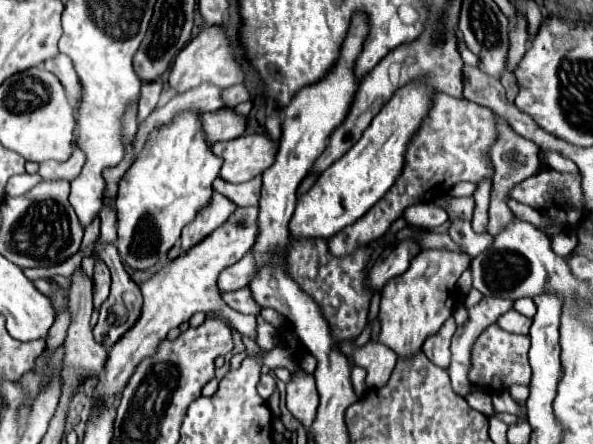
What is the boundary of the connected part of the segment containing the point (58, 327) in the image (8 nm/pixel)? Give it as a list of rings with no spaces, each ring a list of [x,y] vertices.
[[[68,308],[64,310],[64,314],[52,324],[52,332],[48,332],[48,340],[46,340],[46,348],[50,352],[54,352],[58,348],[58,344],[62,344],[64,336],[66,336],[66,328],[70,324],[70,314],[68,314]]]

